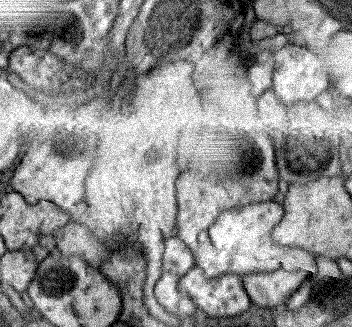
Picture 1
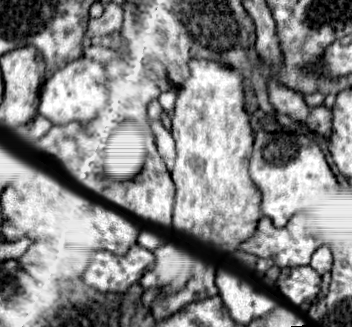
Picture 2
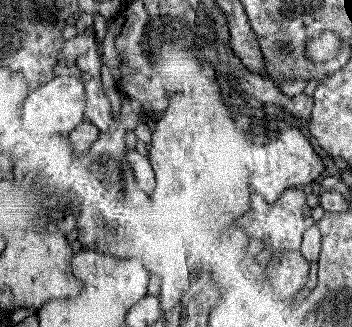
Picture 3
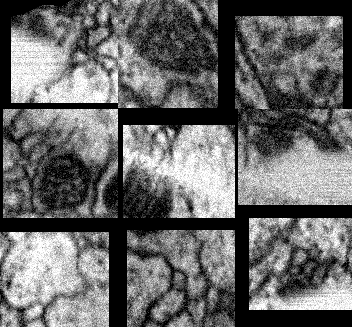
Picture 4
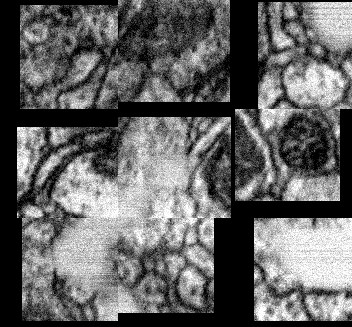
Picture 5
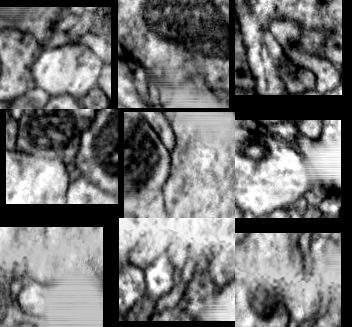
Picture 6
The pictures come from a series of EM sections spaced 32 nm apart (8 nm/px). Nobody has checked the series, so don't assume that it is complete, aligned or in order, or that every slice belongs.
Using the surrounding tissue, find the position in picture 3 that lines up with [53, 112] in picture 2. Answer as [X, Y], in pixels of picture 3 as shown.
[36, 125]

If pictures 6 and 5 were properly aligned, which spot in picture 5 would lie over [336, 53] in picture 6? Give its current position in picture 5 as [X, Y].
[37, 74]

